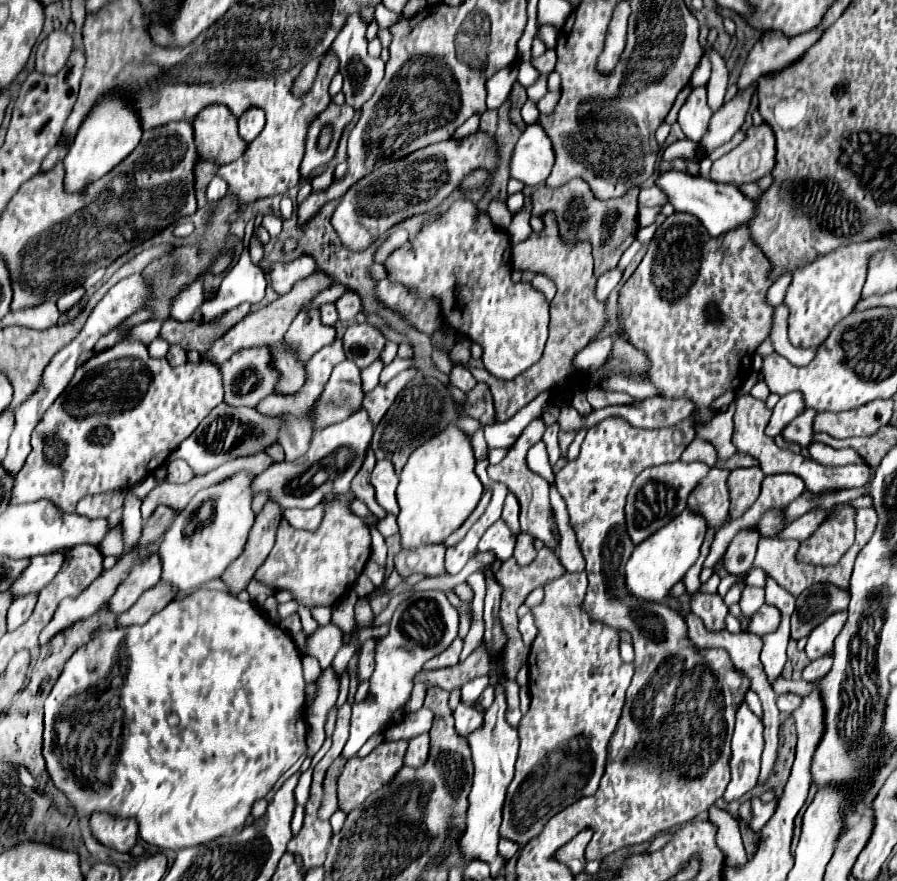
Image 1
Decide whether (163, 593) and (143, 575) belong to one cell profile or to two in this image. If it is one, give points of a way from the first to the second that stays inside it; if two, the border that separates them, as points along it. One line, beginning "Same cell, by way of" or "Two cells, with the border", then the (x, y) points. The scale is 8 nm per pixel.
Two cells, with the border (116, 616), (128, 611), (147, 589), (155, 587), (161, 581)

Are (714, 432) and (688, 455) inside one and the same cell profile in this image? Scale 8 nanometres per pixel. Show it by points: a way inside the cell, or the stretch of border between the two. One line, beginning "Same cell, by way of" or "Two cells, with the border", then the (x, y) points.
Two cells, with the border (698, 436), (700, 438), (703, 438), (704, 440), (707, 440), (711, 445), (713, 445), (715, 451), (717, 452), (718, 462)

